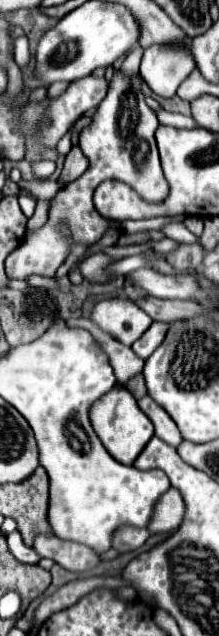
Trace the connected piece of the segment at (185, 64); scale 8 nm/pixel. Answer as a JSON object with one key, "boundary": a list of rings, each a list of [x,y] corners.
{"boundary":[[[154,46],[144,50],[140,76],[162,98],[174,98],[178,86],[196,68],[190,46]]]}

